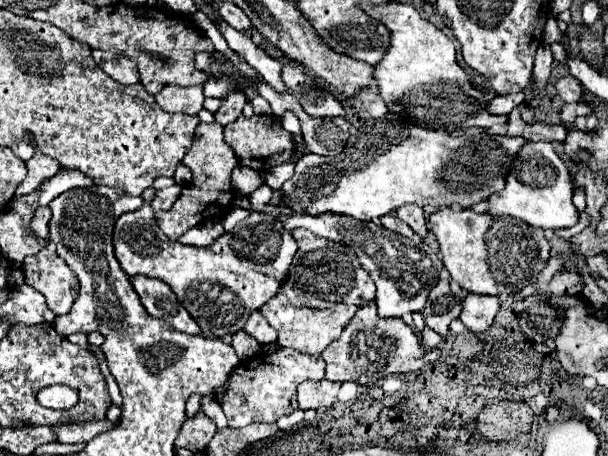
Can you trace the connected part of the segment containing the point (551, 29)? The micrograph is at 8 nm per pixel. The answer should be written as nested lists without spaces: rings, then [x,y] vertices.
[[[550,17],[550,19],[546,21],[546,29],[544,29],[544,41],[554,43],[554,41],[558,41],[560,37],[562,37],[562,31],[558,29],[556,19],[554,19],[554,17]]]

